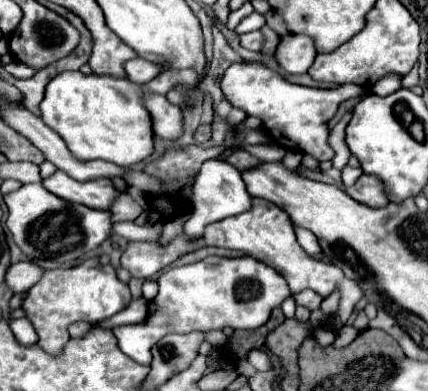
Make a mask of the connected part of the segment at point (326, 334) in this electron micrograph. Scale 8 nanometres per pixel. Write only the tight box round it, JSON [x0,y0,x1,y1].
[312,327,336,347]

